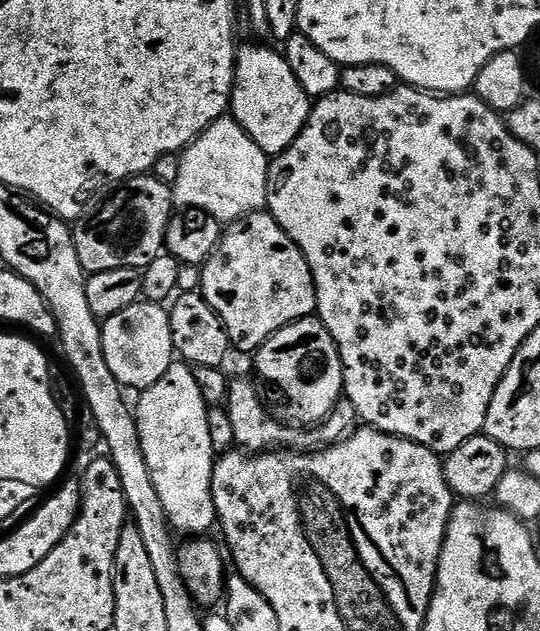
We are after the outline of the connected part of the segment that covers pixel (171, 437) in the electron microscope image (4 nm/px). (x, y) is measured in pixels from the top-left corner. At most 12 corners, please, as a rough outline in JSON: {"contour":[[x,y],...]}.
{"contour":[[199,374],[137,394],[140,447],[171,530],[206,535],[216,454]]}

